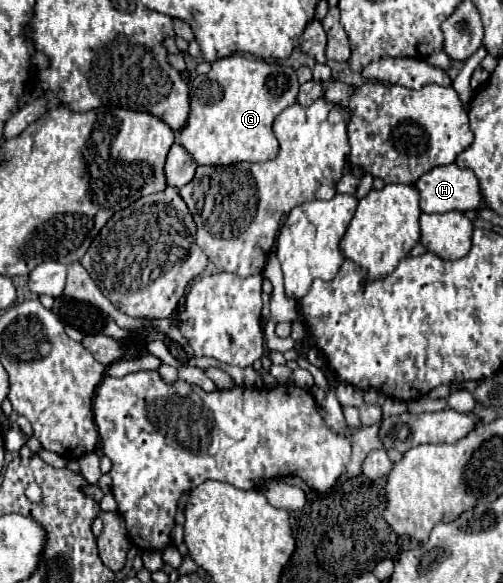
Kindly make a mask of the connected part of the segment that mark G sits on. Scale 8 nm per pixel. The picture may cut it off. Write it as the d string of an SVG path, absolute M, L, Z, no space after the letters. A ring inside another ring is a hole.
M231 55L217 59L207 75L197 75L191 83L191 113L187 127L179 131L181 145L193 155L197 165L233 165L241 161L263 163L279 153L279 141L273 133L275 117L297 101L299 81L291 65L267 63L263 59L247 59L245 55Z

